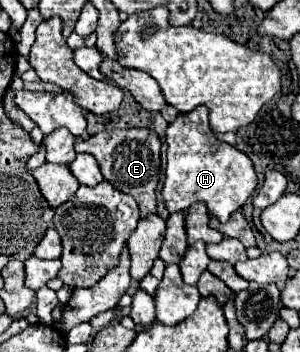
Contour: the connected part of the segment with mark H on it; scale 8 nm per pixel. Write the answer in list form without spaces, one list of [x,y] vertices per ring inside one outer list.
[[[199,106],[187,114],[179,114],[173,124],[167,128],[167,170],[165,170],[165,184],[163,184],[163,200],[167,210],[181,212],[187,210],[195,202],[203,202],[207,206],[209,216],[215,216],[219,222],[227,222],[229,216],[239,210],[247,198],[255,192],[257,188],[257,174],[253,170],[251,160],[239,152],[235,146],[229,146],[225,142],[219,142],[215,134],[209,128],[209,116],[205,106]]]

